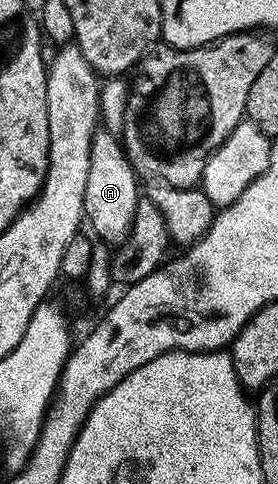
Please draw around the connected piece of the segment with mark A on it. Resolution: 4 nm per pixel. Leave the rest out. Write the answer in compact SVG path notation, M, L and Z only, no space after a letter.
M105 129L95 131L94 151L88 165L88 185L84 185L84 219L88 227L90 223L89 230L106 243L121 244L130 231L139 198L140 179L130 164L123 142Z

